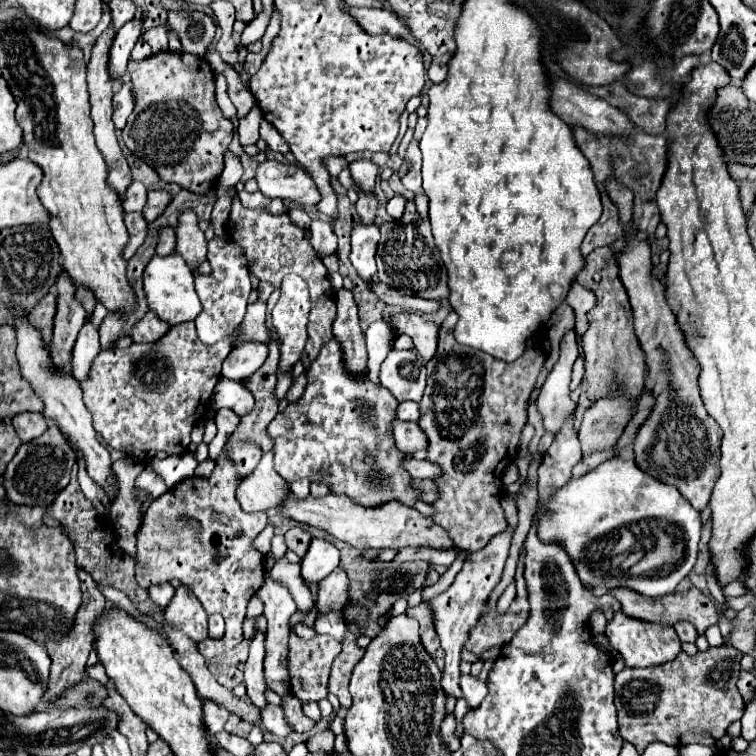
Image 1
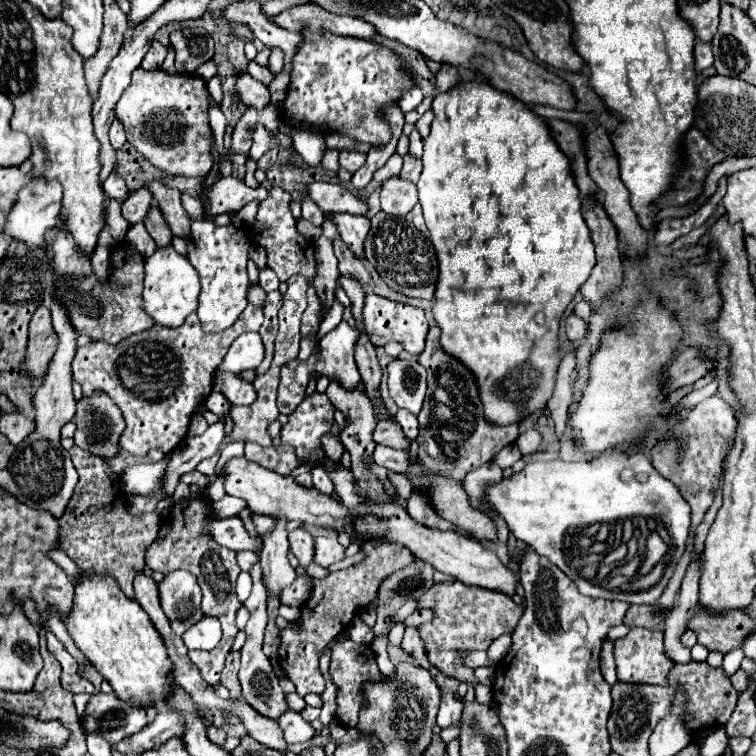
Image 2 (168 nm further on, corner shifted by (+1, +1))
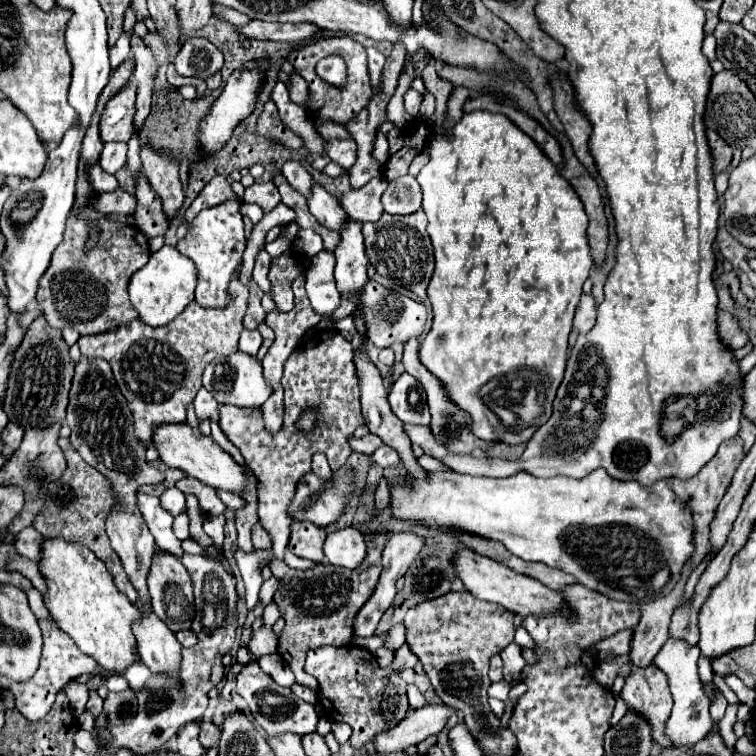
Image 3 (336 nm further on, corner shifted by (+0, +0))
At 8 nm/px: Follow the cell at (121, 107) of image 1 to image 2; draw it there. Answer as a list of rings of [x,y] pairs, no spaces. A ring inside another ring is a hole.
[[[117,120],[111,124],[109,138],[111,138],[111,146],[113,146],[115,150],[119,150],[119,148],[121,148],[121,146],[127,142],[127,138],[125,138],[125,132],[123,132],[123,126],[121,126]]]

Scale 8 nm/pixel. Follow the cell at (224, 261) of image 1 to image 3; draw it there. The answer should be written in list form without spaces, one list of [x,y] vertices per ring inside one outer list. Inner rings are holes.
[[[228,201],[212,209],[204,209],[198,217],[188,225],[188,233],[182,241],[178,241],[176,249],[190,257],[198,267],[198,287],[196,287],[196,303],[208,309],[224,309],[230,303],[228,285],[242,261],[242,253],[246,249],[244,223],[238,213],[238,201]]]

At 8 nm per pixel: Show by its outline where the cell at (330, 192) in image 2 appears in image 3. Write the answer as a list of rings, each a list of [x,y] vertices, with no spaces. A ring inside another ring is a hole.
[[[384,175],[374,177],[364,187],[342,193],[338,197],[338,203],[348,213],[348,217],[354,221],[360,221],[360,223],[376,221],[376,219],[380,219],[380,215],[384,211],[382,203],[380,203],[380,195],[384,193],[386,185],[388,185],[388,181]]]

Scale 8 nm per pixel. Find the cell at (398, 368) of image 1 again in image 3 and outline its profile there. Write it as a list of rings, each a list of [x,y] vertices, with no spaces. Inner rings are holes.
[[[402,373],[388,393],[392,411],[404,421],[414,425],[428,425],[430,413],[426,405],[426,395],[422,383],[410,373]]]

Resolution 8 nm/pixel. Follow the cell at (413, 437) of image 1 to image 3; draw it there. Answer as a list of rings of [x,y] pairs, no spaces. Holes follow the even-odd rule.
[[[368,433],[368,435],[360,437],[360,439],[350,437],[348,441],[350,441],[352,451],[356,451],[356,453],[364,453],[364,455],[374,453],[378,447],[382,447],[382,445],[384,445],[384,441],[382,441],[378,435],[372,435],[372,433]]]

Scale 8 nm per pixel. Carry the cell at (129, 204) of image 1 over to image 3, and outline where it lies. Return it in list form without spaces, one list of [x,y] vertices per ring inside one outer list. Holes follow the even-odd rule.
[[[98,165],[92,167],[92,185],[98,189],[98,191],[116,191],[120,185],[116,181],[114,175],[108,175],[104,169],[100,169]]]

